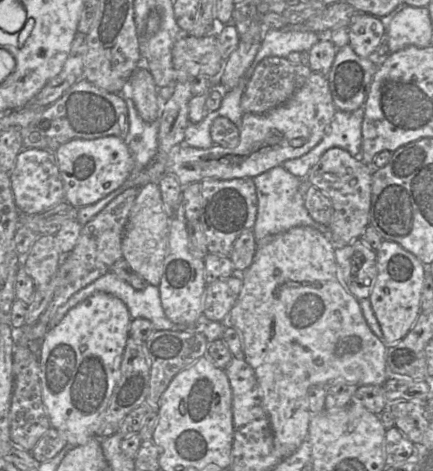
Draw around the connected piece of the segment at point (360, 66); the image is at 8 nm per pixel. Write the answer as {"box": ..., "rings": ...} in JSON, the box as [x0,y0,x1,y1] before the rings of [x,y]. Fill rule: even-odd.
{"box":[327,44,376,112],"rings":[[[350,44],[337,49],[327,79],[337,110],[352,112],[364,106],[376,70],[375,58],[358,56]]]}

